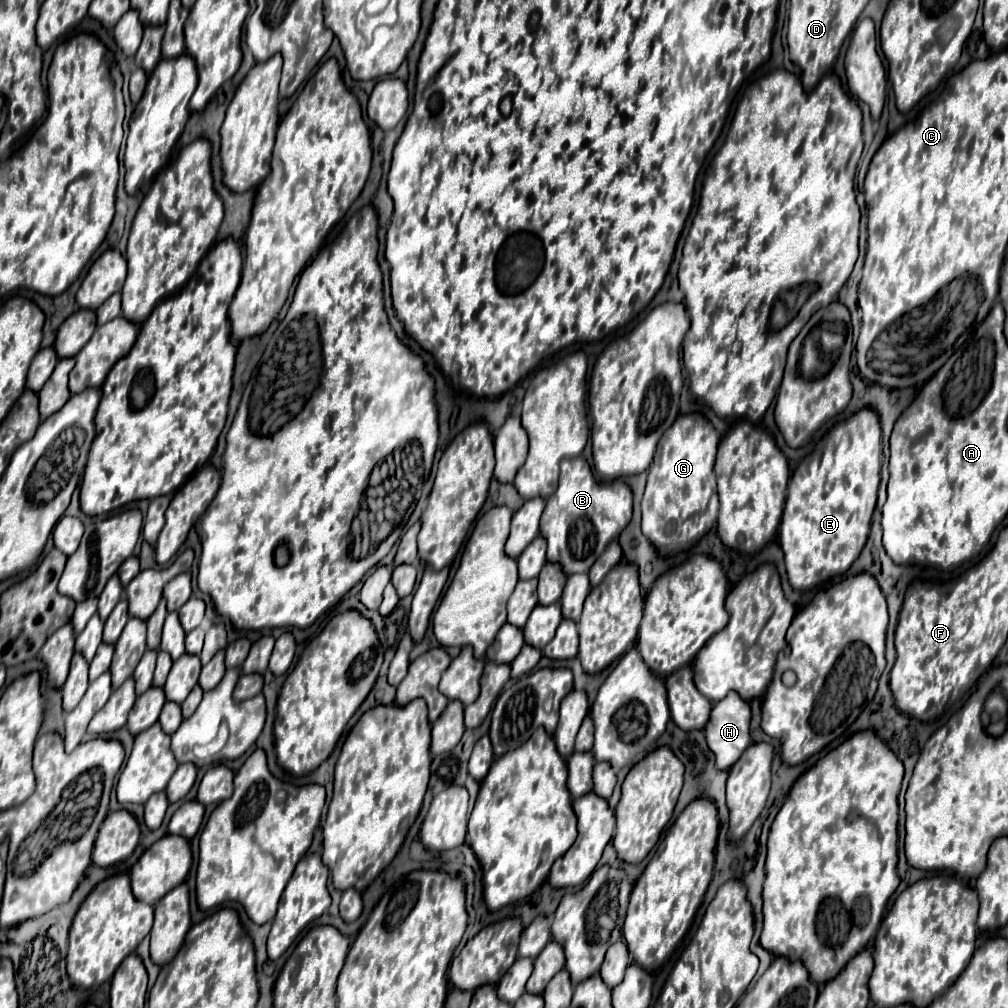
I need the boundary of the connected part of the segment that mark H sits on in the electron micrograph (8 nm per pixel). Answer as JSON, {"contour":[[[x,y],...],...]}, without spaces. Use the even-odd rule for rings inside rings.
{"contour":[[[732,693],[732,697],[726,697],[720,705],[712,707],[704,733],[708,747],[716,755],[716,767],[728,771],[752,743],[750,705]]]}

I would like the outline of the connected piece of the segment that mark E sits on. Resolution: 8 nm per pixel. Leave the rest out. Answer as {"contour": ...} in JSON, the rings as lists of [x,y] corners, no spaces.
{"contour":[[[860,409],[856,415],[852,415],[850,419],[836,423],[834,429],[816,445],[814,453],[810,453],[794,471],[790,483],[788,483],[788,499],[785,501],[784,511],[782,514],[782,523],[780,523],[780,547],[784,551],[784,561],[786,571],[788,571],[788,579],[792,589],[796,591],[808,591],[824,581],[828,581],[834,575],[842,575],[850,569],[850,565],[858,559],[862,547],[866,545],[868,533],[870,533],[870,519],[876,507],[876,495],[878,495],[878,485],[880,485],[880,469],[882,469],[882,431],[880,431],[880,421],[874,409]]]}

